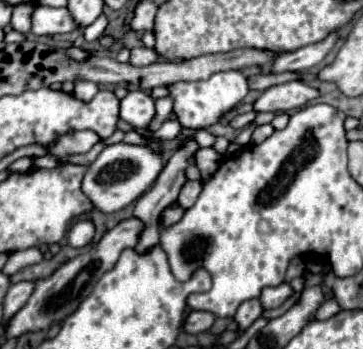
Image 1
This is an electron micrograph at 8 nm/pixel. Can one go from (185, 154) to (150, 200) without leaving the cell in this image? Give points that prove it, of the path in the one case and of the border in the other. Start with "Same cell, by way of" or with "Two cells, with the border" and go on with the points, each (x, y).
Same cell, by way of (171, 176)

